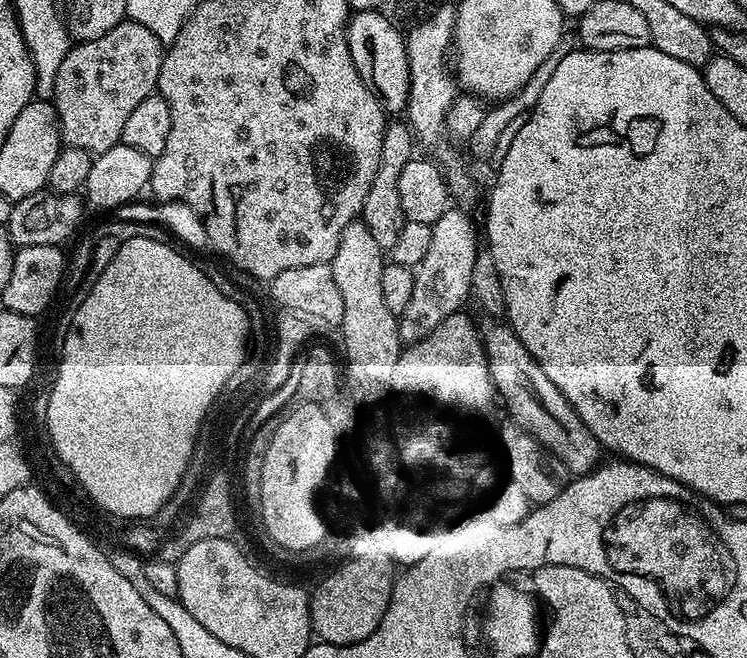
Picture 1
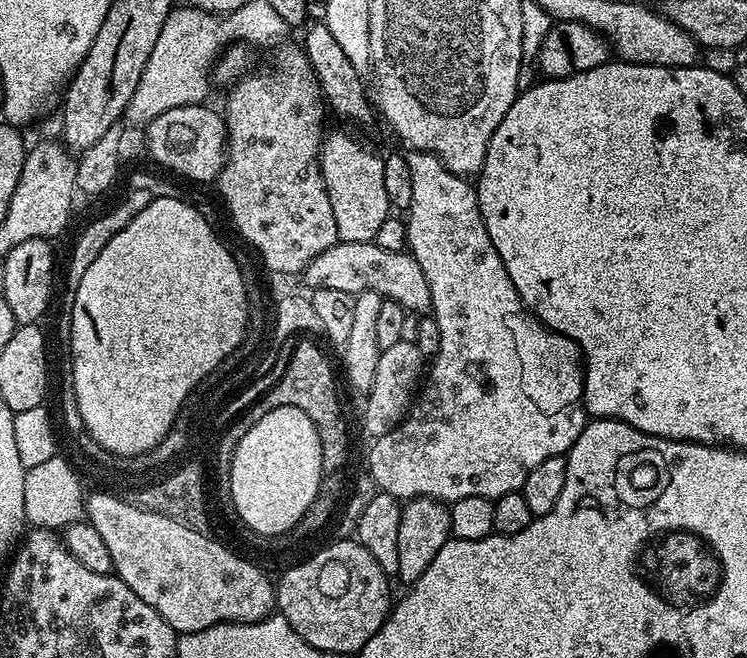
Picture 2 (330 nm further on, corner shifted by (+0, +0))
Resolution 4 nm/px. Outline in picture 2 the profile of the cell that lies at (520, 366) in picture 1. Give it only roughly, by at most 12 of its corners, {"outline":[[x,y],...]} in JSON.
{"outline":[[340,240],[309,262],[308,290],[373,292],[432,311],[411,252]]}

